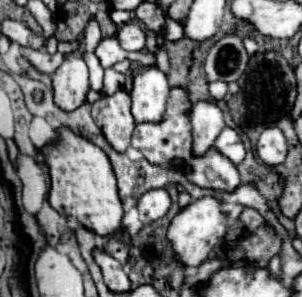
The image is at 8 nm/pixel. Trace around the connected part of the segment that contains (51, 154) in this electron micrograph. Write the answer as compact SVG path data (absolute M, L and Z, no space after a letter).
M60 127L56 129L56 141L42 147L40 153L44 155L50 173L48 201L60 215L76 217L80 225L98 235L112 235L122 229L122 201L118 197L114 171L110 169L110 161L102 149L72 129Z

